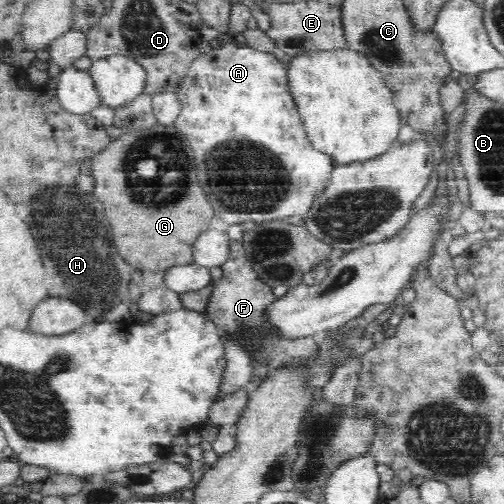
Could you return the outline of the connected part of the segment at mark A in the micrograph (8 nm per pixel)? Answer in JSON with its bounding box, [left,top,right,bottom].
[174,44,336,224]

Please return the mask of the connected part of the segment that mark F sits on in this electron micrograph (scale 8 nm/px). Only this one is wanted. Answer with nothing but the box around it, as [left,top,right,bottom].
[204,241,319,390]

